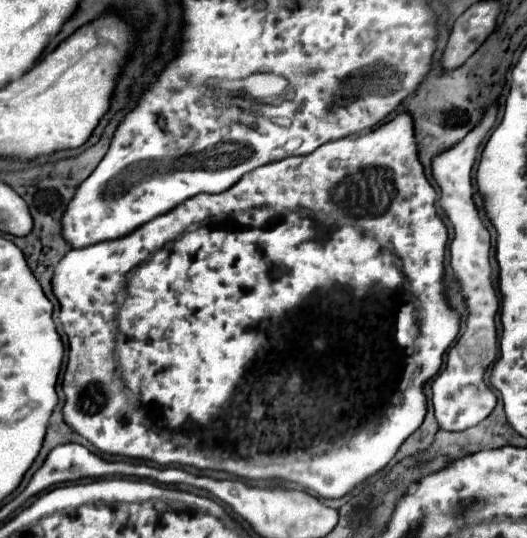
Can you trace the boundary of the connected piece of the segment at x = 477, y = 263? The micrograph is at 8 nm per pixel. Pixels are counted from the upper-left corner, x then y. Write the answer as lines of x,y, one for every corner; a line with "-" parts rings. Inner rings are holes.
493,102
485,114
481,116
481,122
461,140
457,146
451,146
449,150
443,150
433,158
433,178
437,180
441,188
439,206
451,220
455,228
455,238
449,246
451,252
451,268
461,284
461,294
467,306
467,330
457,340
457,344
447,354
447,366
443,372
439,372
433,382
433,406
435,406
435,418
441,430
467,430
471,426
477,426
481,420
485,420
491,410
497,404
497,396
493,390
485,384
485,372
497,358
497,326
495,326
495,314
499,310
499,298
495,292
495,286
491,282
491,262
489,262
489,250
491,250
491,236
487,226
483,224
479,210
473,202
473,164
479,154
479,144
487,136
487,132
495,126
497,120
497,108
499,104

